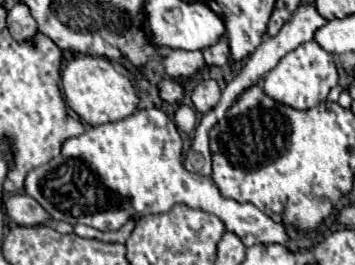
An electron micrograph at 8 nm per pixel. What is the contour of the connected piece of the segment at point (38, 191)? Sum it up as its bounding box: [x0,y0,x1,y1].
[24,108,288,246]

